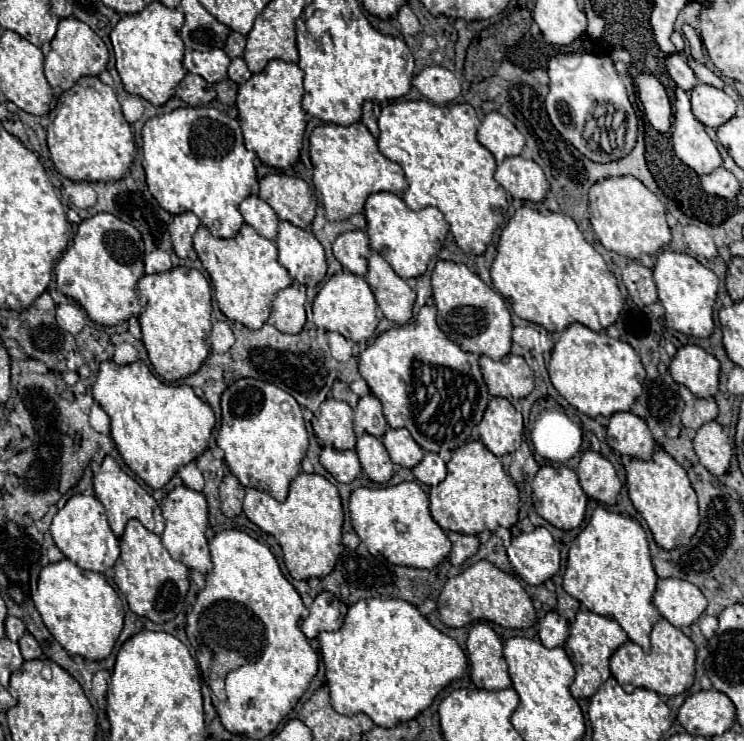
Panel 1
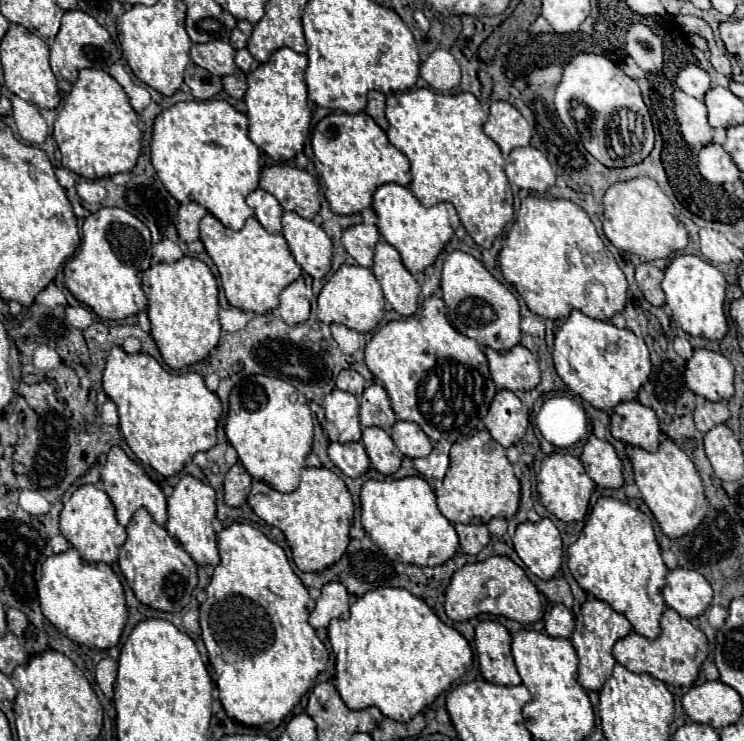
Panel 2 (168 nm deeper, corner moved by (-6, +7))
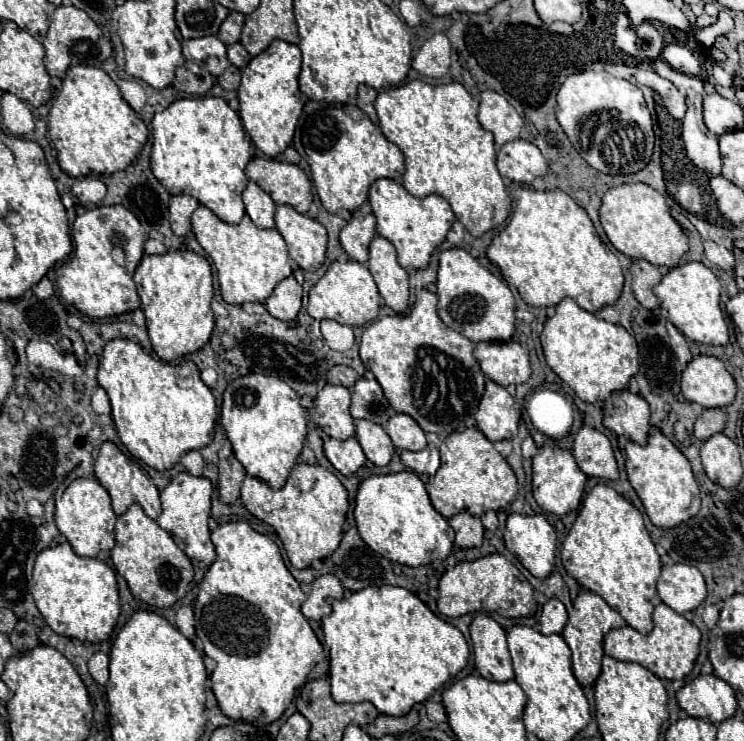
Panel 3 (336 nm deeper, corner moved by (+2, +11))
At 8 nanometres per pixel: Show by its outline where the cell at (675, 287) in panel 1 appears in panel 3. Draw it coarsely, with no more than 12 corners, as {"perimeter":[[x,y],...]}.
{"perimeter":[[706,265],[672,267],[654,287],[692,341],[728,343],[720,283]]}

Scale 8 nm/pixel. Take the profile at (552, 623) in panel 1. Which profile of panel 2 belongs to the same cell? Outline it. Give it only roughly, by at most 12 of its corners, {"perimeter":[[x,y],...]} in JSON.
{"perimeter":[[554,605],[546,617],[552,637],[570,637],[574,629],[572,611]]}

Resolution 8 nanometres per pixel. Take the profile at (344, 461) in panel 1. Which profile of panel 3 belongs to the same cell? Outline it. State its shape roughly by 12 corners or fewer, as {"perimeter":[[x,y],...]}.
{"perimeter":[[354,437],[324,439],[324,455],[342,475],[366,461]]}

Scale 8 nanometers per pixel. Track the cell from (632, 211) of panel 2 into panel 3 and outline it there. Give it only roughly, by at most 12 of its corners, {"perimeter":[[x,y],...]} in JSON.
{"perimeter":[[646,183],[602,197],[600,223],[632,259],[672,267],[688,237]]}

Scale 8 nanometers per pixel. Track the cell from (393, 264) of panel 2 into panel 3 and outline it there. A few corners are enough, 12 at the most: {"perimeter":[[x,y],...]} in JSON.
{"perimeter":[[376,235],[366,263],[384,303],[408,309],[408,273]]}

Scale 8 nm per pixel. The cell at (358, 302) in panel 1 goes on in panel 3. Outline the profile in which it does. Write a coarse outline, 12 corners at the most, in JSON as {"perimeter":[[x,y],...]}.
{"perimeter":[[334,261],[308,315],[366,325],[380,293],[358,261]]}

